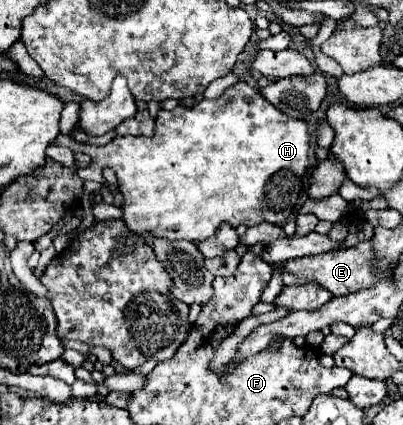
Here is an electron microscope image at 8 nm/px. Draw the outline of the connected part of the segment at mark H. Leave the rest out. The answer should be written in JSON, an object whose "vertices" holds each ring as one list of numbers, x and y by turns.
{"vertices":[[240,81,236,85,232,85,230,89,224,91,222,97,214,99,214,101,206,101,202,99,200,103,196,103,192,109,188,107,174,107,172,111,160,111,158,113,160,117,156,119,156,129,154,129,154,135,152,137,132,137,132,135,126,135,126,137,116,137,112,139,108,145,104,147,94,147,90,145,88,153,92,157,92,161,98,161,100,167,112,167,116,171,116,177,118,177,118,191,122,193,124,197,124,203,122,203,122,219,128,227,128,231,132,235,138,237,140,243,144,245,152,245,150,239,170,239,170,241,176,241,176,239,188,239,192,243,200,243,200,241,206,241,208,237,214,235,214,231,218,229,218,225,222,221,230,223,232,227,238,227,238,225,246,225,246,227,252,227,252,225,258,225,262,221,268,221,268,223,274,223,274,225,282,225,286,223,286,219,292,215,294,211,294,205,296,205,296,199,300,195,300,189,302,189,302,181,304,181,304,173,310,165,310,157,308,157,308,147,310,147,310,135,308,135,308,125,304,121,298,121,298,119,290,119,286,117,282,111,278,111,274,105,270,105,254,87,250,87,248,83]]}

